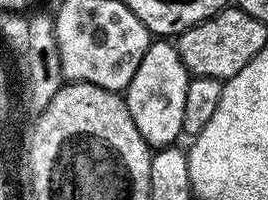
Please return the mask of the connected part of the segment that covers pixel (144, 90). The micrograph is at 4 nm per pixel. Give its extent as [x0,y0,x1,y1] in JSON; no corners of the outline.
[125,41,189,148]

